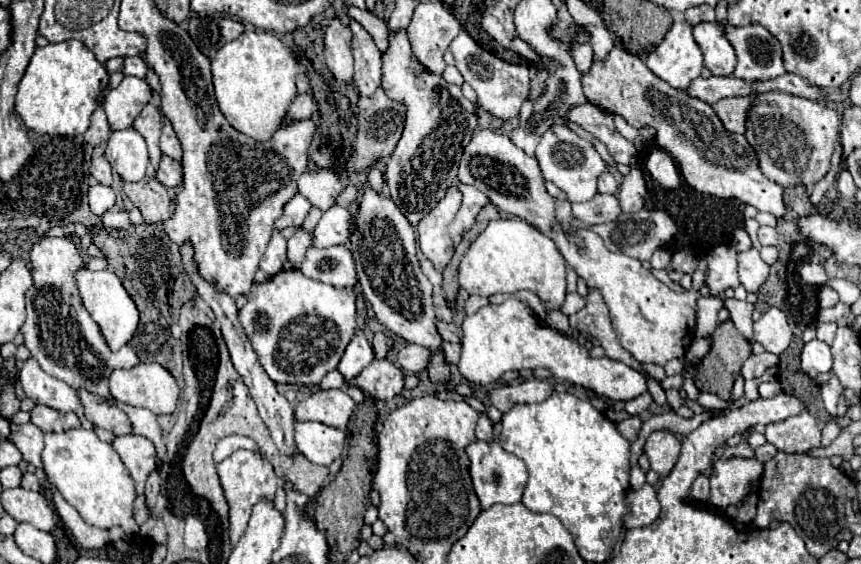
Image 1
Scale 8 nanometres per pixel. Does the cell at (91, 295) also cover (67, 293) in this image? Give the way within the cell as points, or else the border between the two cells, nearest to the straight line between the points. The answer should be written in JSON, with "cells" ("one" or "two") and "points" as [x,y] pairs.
{"cells":"two","points":[[86,258],[84,268],[77,270],[75,276],[76,285],[79,289],[83,306],[91,315],[91,318],[99,325],[109,347]]}

